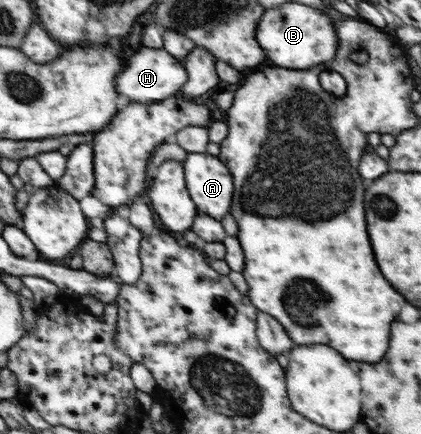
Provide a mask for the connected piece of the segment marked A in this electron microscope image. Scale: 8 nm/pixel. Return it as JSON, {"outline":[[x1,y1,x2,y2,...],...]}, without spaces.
{"outline":[[190,153,183,161,189,193,200,213,221,221,232,213,233,174,218,156]]}

